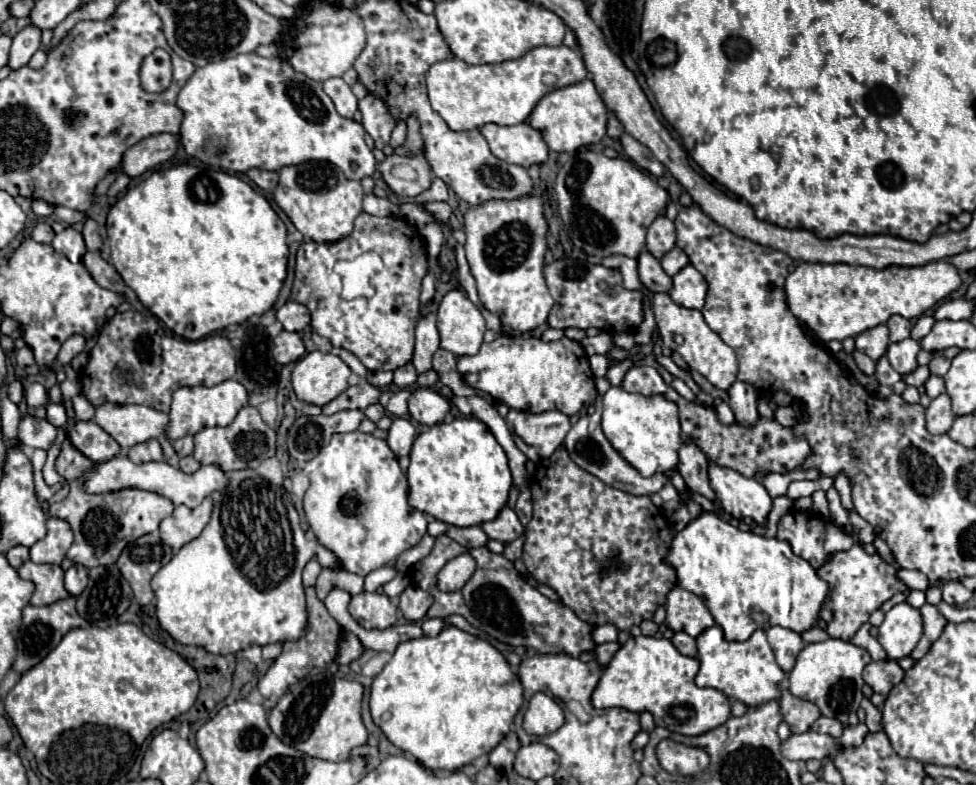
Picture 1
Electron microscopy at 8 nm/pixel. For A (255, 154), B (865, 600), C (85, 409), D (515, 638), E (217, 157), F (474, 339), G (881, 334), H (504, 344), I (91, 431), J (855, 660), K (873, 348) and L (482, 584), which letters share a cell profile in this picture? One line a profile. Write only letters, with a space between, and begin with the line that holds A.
A E
B
C
D L
F
G K
H
I
J

